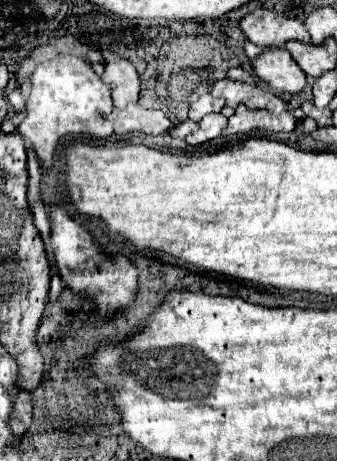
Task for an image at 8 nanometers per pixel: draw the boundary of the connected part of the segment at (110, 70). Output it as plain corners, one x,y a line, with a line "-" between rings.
103,52
103,58
105,58
105,74
101,80
111,88
115,108
123,110
127,104
137,104
141,88
135,66
113,52

